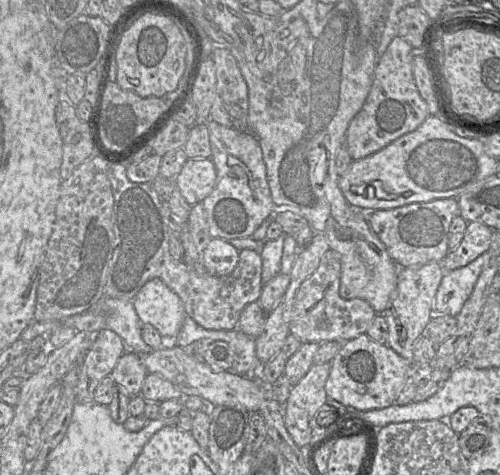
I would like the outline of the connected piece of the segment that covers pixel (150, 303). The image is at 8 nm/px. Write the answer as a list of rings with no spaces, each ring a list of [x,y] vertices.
[[[159,278],[146,282],[132,302],[141,323],[154,326],[161,336],[175,338],[187,316],[180,297]]]

